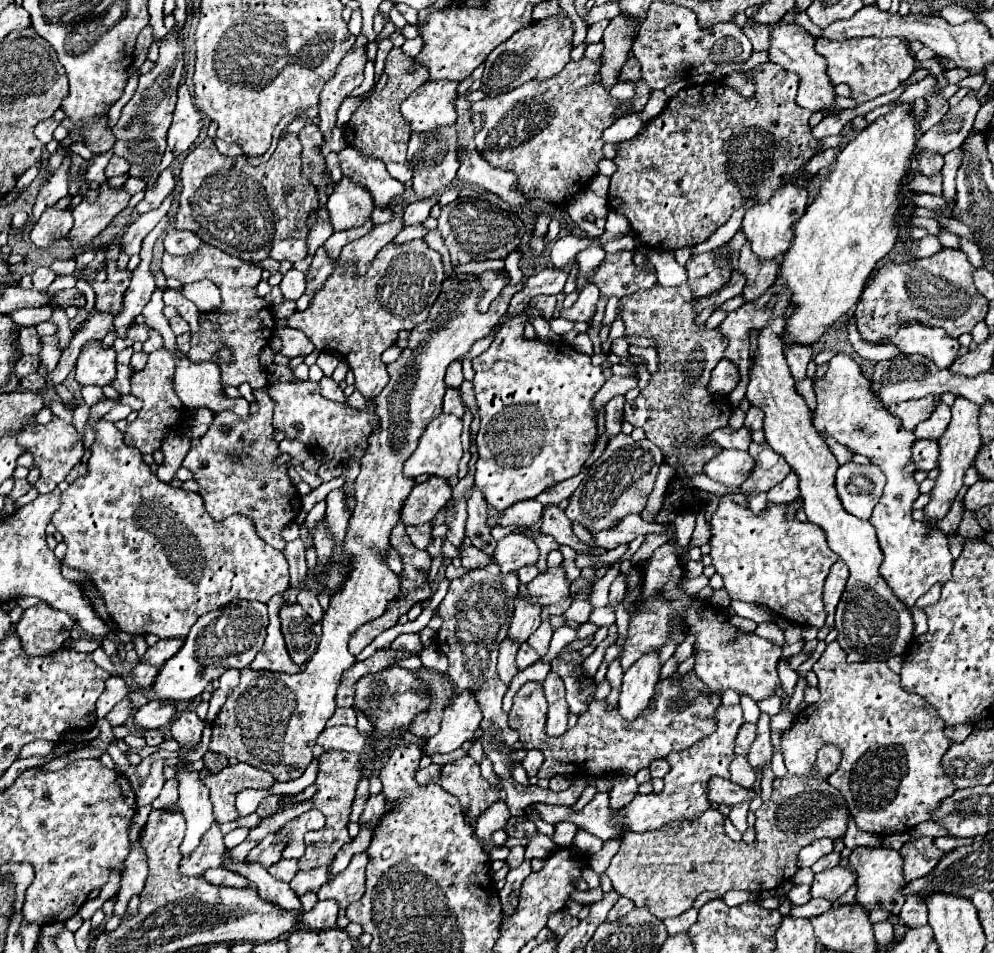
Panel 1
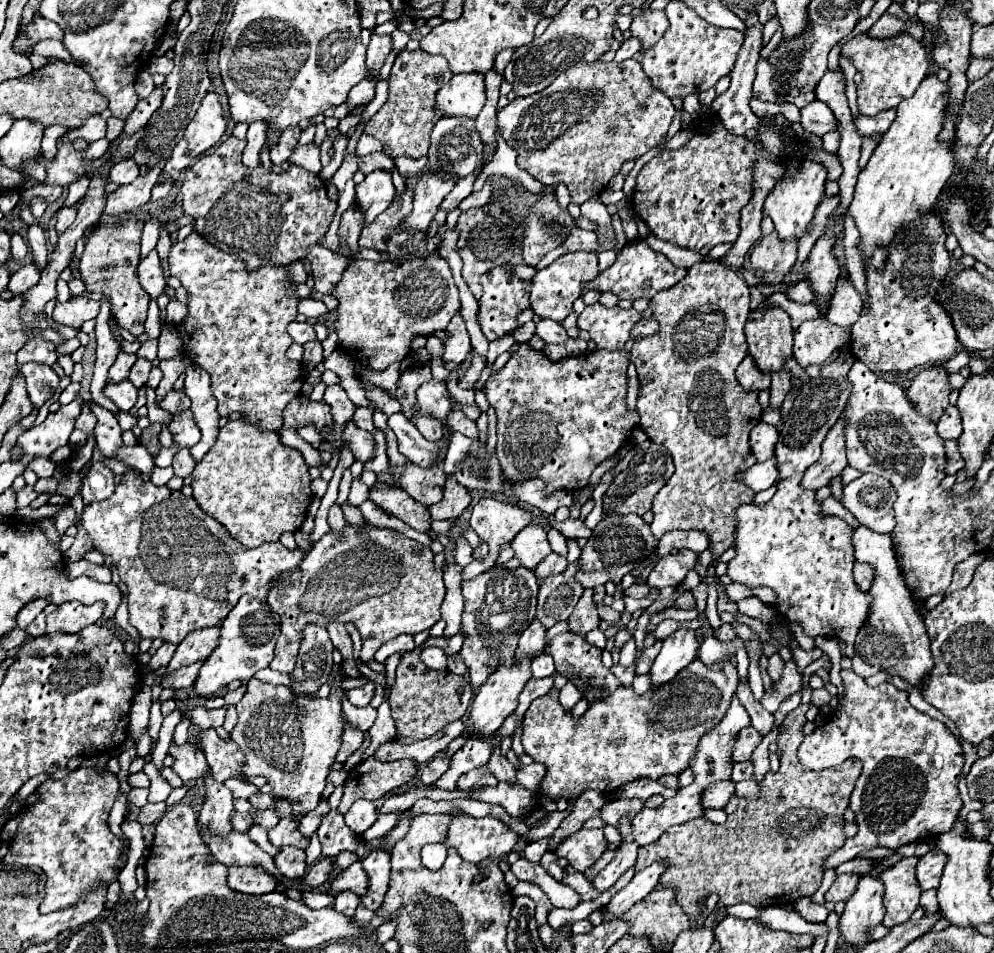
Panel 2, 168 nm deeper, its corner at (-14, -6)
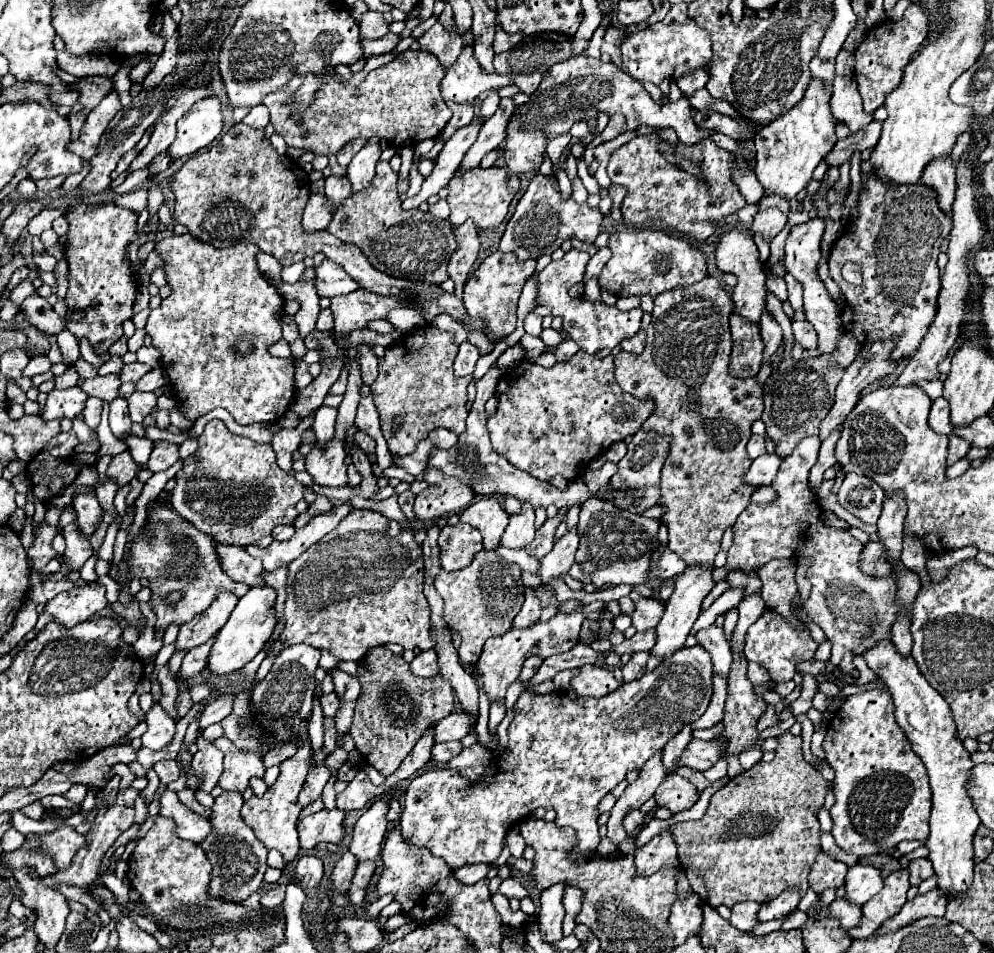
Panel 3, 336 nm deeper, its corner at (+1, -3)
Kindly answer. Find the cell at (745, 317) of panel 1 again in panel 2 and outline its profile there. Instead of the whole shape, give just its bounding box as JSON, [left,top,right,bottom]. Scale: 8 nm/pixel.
[786,280,812,302]

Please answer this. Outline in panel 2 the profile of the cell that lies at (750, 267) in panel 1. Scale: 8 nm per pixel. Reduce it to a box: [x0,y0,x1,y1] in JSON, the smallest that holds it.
[750,232,796,274]

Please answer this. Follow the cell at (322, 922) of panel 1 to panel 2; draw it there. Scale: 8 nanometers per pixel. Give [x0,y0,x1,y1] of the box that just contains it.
[334,892,360,920]

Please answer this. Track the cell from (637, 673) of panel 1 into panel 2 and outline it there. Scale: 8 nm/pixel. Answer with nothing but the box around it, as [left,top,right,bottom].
[650,630,696,690]

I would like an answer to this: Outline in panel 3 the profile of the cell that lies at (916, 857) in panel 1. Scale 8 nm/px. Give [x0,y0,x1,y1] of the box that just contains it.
[907,859,935,885]

